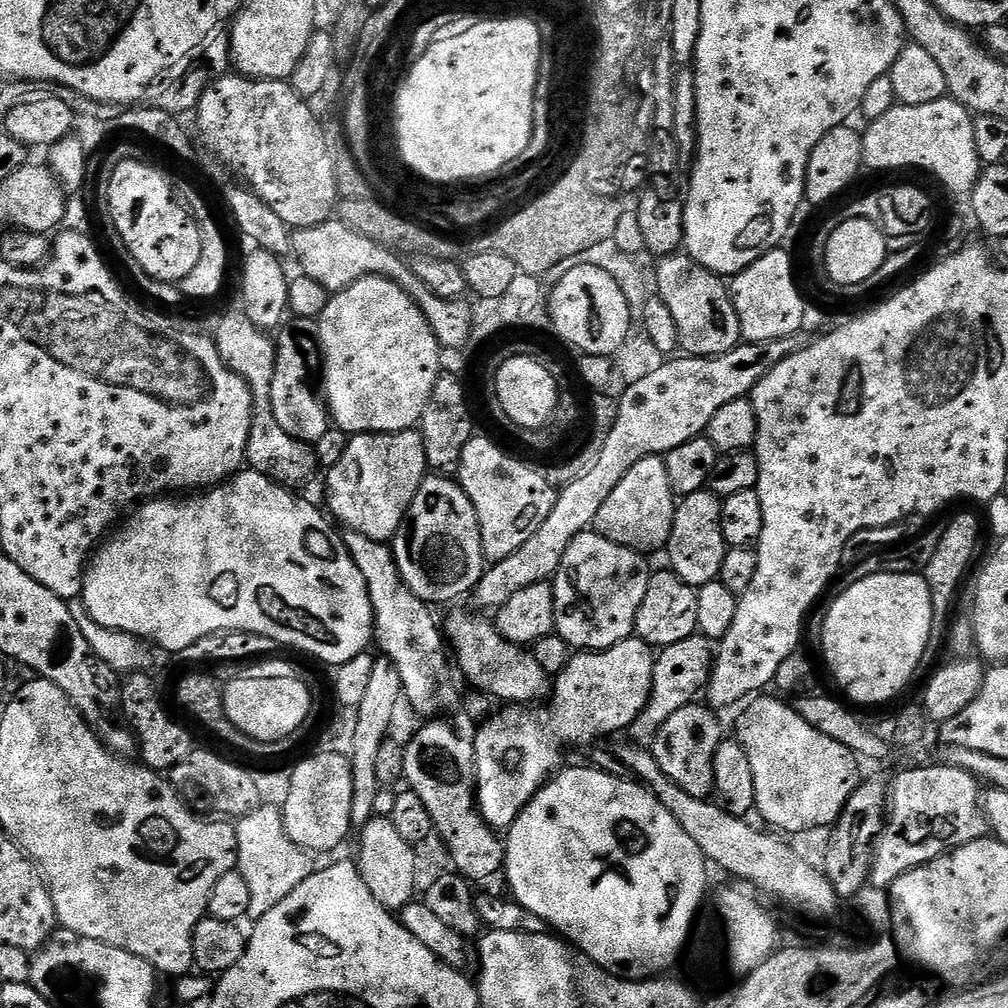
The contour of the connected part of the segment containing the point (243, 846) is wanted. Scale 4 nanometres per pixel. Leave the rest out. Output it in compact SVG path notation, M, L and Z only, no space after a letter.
M268 802L261 803L259 808L253 808L250 814L239 817L234 824L236 830L236 868L246 878L246 886L250 890L250 910L247 914L249 921L255 922L270 914L286 894L298 890L302 882L312 875L314 865L311 864L309 853L300 848L286 834L284 814Z

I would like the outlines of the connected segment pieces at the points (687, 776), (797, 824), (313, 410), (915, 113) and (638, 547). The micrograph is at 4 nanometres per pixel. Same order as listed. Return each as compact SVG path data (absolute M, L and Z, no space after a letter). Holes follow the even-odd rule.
M693 702L682 710L678 710L678 714L670 714L670 718L666 718L666 722L658 730L650 748L652 755L663 766L667 776L678 786L682 786L682 790L686 790L686 794L699 800L713 795L716 787L714 754L722 739L720 720L712 713L715 711L703 703L701 704Z
M761 695L747 705L749 708L745 710L744 717L740 720L740 733L738 733L740 745L746 750L750 758L750 768L754 770L755 811L760 812L761 818L766 823L773 824L768 826L773 829L781 828L781 830L776 829L781 833L812 832L815 828L824 827L827 829L839 820L845 806L848 805L848 799L860 787L861 761L856 753L844 746L842 742L827 737L806 722L792 704L783 704L782 701L768 695Z
M293 319L287 326L275 333L276 365L274 366L274 386L270 386L270 402L278 426L294 438L305 444L315 446L330 427L330 413L321 393L312 385L312 364L308 359L317 355L318 344L304 332L315 333L318 328L316 320ZM292 323L292 325L290 325Z
M945 98L938 102L926 102L926 106L906 106L902 103L897 103L895 108L886 110L886 114L882 114L882 118L871 121L867 125L868 129L863 129L862 139L864 142L864 162L863 167L877 168L878 171L884 172L887 168L921 168L924 172L929 172L932 176L937 176L946 187L952 192L958 192L954 194L968 194L976 185L980 173L982 171L982 165L978 158L978 146L974 146L974 116L969 112L967 108L964 108L957 100L951 98Z
M664 456L642 458L642 462L638 462L638 466L631 468L626 474L626 478L622 478L622 482L618 482L618 486L614 486L610 498L606 498L606 502L602 502L602 510L598 510L596 515L594 531L610 542L633 548L635 552L641 554L649 554L648 552L654 551L655 548L667 549L668 540L672 537L672 528L676 524L677 503L678 497L670 486L670 474L666 468Z

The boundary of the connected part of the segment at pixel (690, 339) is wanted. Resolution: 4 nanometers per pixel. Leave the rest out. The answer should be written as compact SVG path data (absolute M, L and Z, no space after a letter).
M687 254L663 257L655 265L656 291L658 299L670 306L670 314L674 314L674 323L678 326L680 348L689 356L721 356L741 343L740 323L734 310L734 302L729 285L721 277L714 275L706 266L693 260Z

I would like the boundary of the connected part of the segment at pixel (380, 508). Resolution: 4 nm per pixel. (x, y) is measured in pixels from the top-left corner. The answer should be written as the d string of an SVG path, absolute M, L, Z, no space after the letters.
M419 431L353 435L342 458L327 469L327 511L333 521L341 520L349 532L366 534L366 538L375 540L391 541L408 515L408 507L412 505L414 494L418 494L418 486L422 486L429 472L424 437Z

